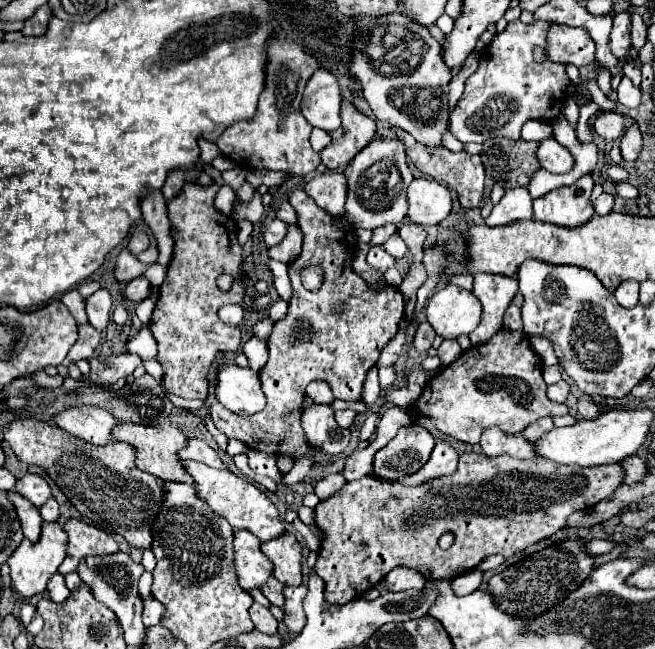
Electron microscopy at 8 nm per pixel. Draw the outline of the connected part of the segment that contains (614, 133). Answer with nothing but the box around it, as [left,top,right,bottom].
[594,111,626,141]

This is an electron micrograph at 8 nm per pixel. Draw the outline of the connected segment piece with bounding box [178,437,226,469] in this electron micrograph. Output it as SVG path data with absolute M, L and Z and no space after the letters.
M188 437L186 439L186 447L182 447L178 451L178 455L182 459L200 461L200 463L210 465L210 467L216 467L216 469L226 469L226 465L220 461L218 453L204 439L198 439L198 437Z

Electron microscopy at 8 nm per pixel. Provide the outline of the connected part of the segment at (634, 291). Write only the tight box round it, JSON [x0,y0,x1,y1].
[614,281,638,307]

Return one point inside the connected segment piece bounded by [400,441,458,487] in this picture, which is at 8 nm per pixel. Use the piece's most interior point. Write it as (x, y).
(443, 461)

